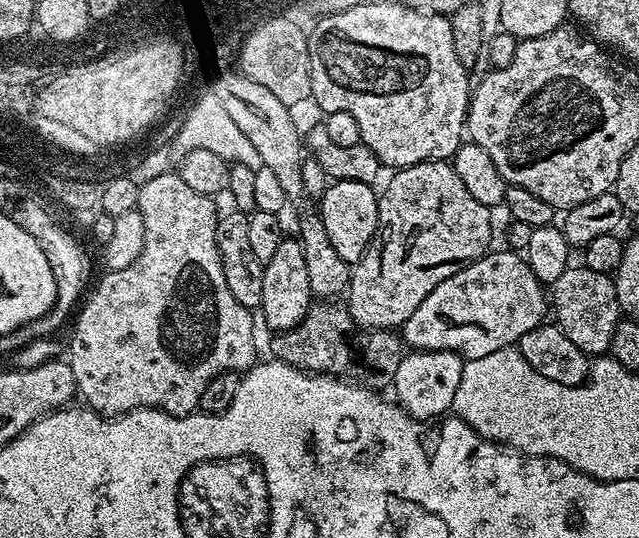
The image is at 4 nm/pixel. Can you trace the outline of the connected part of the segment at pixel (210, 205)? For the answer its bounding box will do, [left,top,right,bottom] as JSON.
[69,171,256,417]

